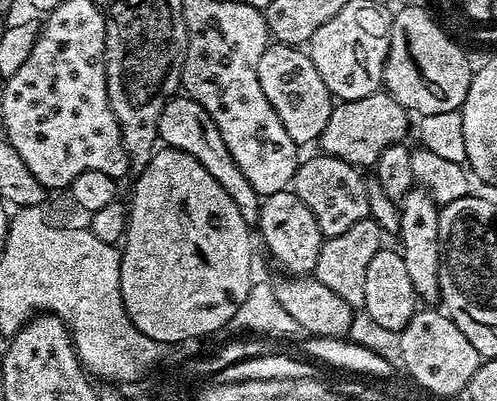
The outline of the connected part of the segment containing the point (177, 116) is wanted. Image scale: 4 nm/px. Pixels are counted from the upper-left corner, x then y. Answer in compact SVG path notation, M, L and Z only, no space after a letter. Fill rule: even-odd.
M187 93L173 95L162 109L162 117L158 117L158 133L159 142L165 148L182 151L194 157L194 161L198 161L202 169L206 169L206 173L210 173L210 177L214 177L214 181L218 181L218 185L226 189L230 201L238 205L238 213L242 213L242 221L250 225L259 224L262 197L256 192L254 185L246 181L246 173L238 169L234 157L230 157L230 149L226 149L226 141L222 141L222 133L218 133L218 125L214 125L210 113L206 113L206 109L198 105L198 101L191 99Z

